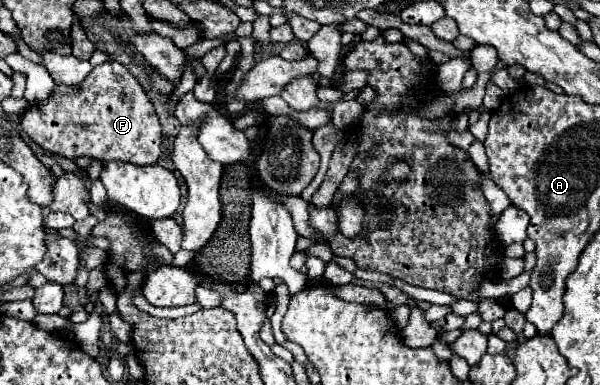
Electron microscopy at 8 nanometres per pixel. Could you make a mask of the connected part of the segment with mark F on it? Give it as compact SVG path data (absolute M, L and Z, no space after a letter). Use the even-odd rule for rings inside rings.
M107 60L105 64L95 66L91 74L79 84L77 94L51 94L45 102L31 104L31 108L21 114L21 126L43 150L69 160L89 156L97 160L121 160L143 166L155 164L161 154L161 124L155 106L151 104L141 84L131 76L131 72L115 60Z

